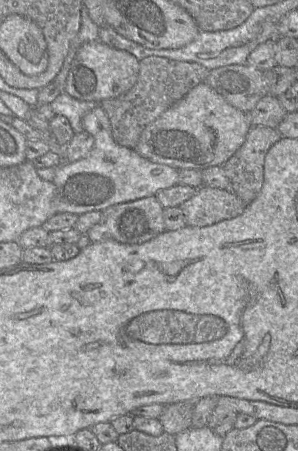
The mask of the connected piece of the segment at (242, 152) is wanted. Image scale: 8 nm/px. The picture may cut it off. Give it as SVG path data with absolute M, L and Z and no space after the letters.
M252 126L242 146L223 165L231 182L231 191L245 204L250 204L259 195L264 183L264 160L268 150L281 139L277 128Z

